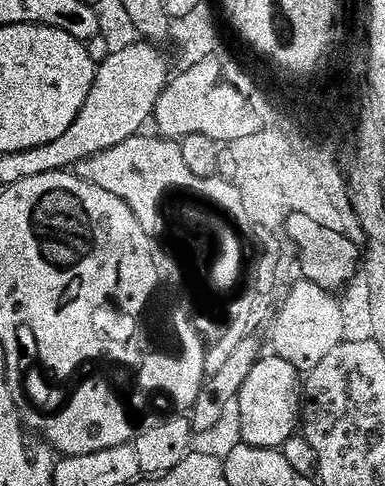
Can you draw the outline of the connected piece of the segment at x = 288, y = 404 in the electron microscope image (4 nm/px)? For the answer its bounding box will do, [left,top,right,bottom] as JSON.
[237,353,301,448]

